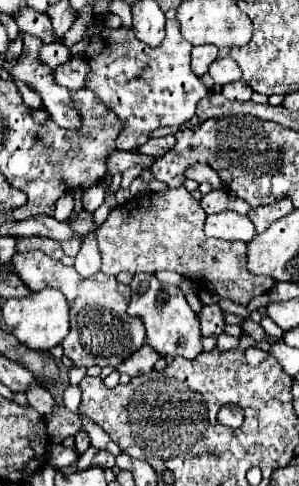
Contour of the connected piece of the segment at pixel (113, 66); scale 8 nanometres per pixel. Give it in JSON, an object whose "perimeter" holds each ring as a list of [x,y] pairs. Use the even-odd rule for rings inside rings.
{"perimeter":[[[90,20],[86,32],[92,36],[86,52],[92,72],[86,88],[96,92],[96,96],[126,122],[120,138],[116,138],[118,150],[134,150],[134,144],[142,146],[148,134],[160,126],[186,124],[194,116],[198,102],[208,96],[208,86],[190,68],[192,44],[182,38],[176,20],[166,20],[166,36],[158,48],[144,46],[132,30],[110,30],[100,20]],[[134,86],[140,86],[136,94]]]}

